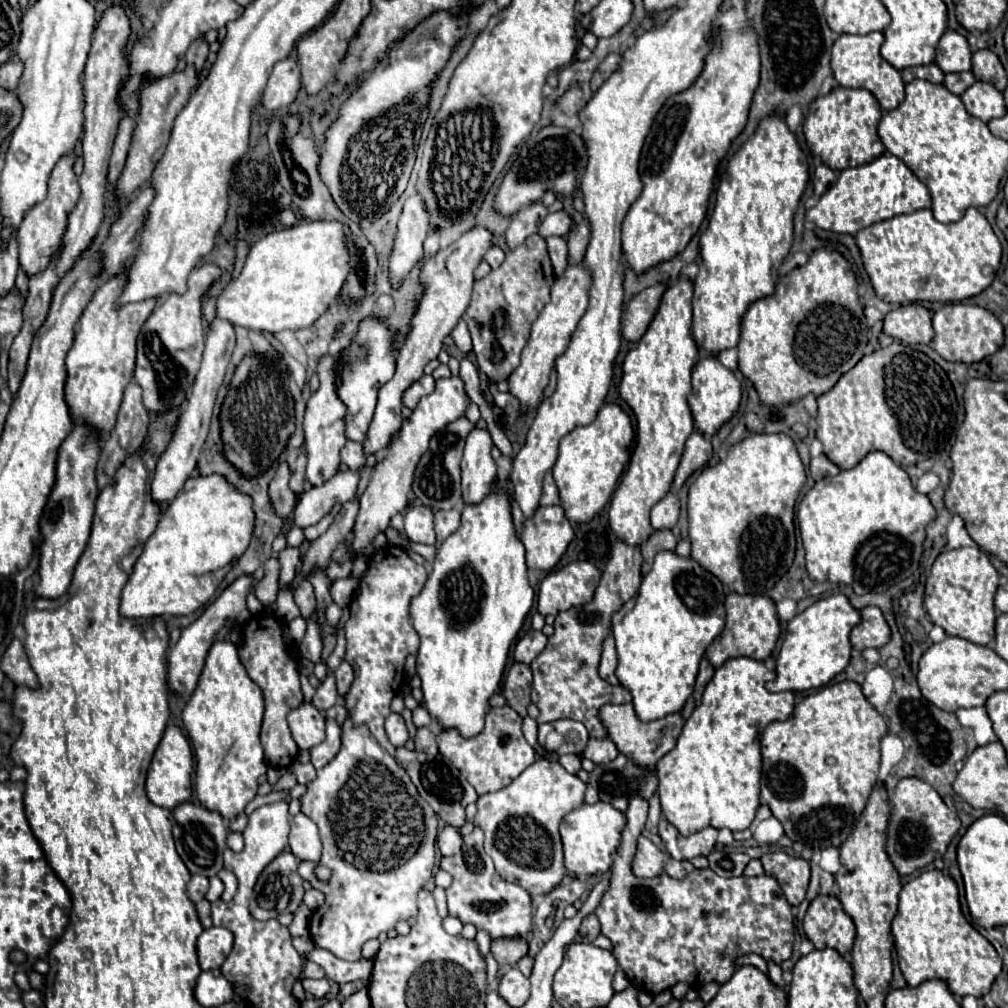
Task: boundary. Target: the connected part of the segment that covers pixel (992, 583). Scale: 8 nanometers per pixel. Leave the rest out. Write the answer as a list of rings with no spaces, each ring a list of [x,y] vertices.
[[[959,547],[943,551],[927,577],[925,611],[931,621],[945,629],[947,635],[967,639],[975,645],[989,645],[995,637],[995,607],[993,597],[999,585],[999,573],[991,565],[985,551],[979,547]]]

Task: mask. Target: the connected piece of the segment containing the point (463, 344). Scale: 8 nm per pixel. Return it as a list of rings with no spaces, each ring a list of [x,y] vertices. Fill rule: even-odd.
[[[461,319],[457,323],[457,327],[453,329],[451,337],[455,339],[455,345],[463,351],[463,353],[469,353],[471,351],[471,337],[469,337],[469,329],[467,329],[467,323]]]

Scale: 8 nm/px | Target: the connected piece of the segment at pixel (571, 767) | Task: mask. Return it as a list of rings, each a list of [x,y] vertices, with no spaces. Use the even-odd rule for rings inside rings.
[[[573,753],[569,755],[559,755],[559,763],[569,771],[569,773],[577,773],[581,769],[581,759]]]

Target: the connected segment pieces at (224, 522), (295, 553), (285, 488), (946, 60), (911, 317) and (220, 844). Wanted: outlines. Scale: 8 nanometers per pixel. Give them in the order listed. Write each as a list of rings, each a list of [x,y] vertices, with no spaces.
[[[223,475],[191,477],[185,481],[183,491],[165,509],[159,519],[155,533],[147,539],[143,553],[139,555],[133,573],[123,587],[121,613],[125,617],[167,617],[167,615],[189,615],[205,605],[223,577],[229,573],[233,563],[245,553],[251,533],[255,529],[253,501],[247,493],[237,491]]]
[[[283,549],[279,553],[279,561],[281,561],[281,573],[279,573],[279,587],[285,587],[293,581],[293,575],[295,575],[295,567],[299,565],[301,561],[301,551],[299,549]]]
[[[285,461],[279,463],[275,477],[269,483],[269,497],[271,497],[273,507],[279,513],[279,517],[287,517],[295,507],[297,495],[289,489],[289,469],[287,469]]]
[[[947,29],[937,45],[935,63],[943,73],[963,73],[971,69],[971,49],[963,35]]]
[[[917,303],[901,305],[899,309],[889,311],[883,321],[883,333],[905,345],[929,345],[935,335],[931,327],[931,313]]]
[[[185,801],[173,809],[177,825],[173,825],[175,847],[183,863],[191,873],[213,877],[223,869],[223,849],[227,847],[227,827],[217,811],[209,811],[203,805]]]

